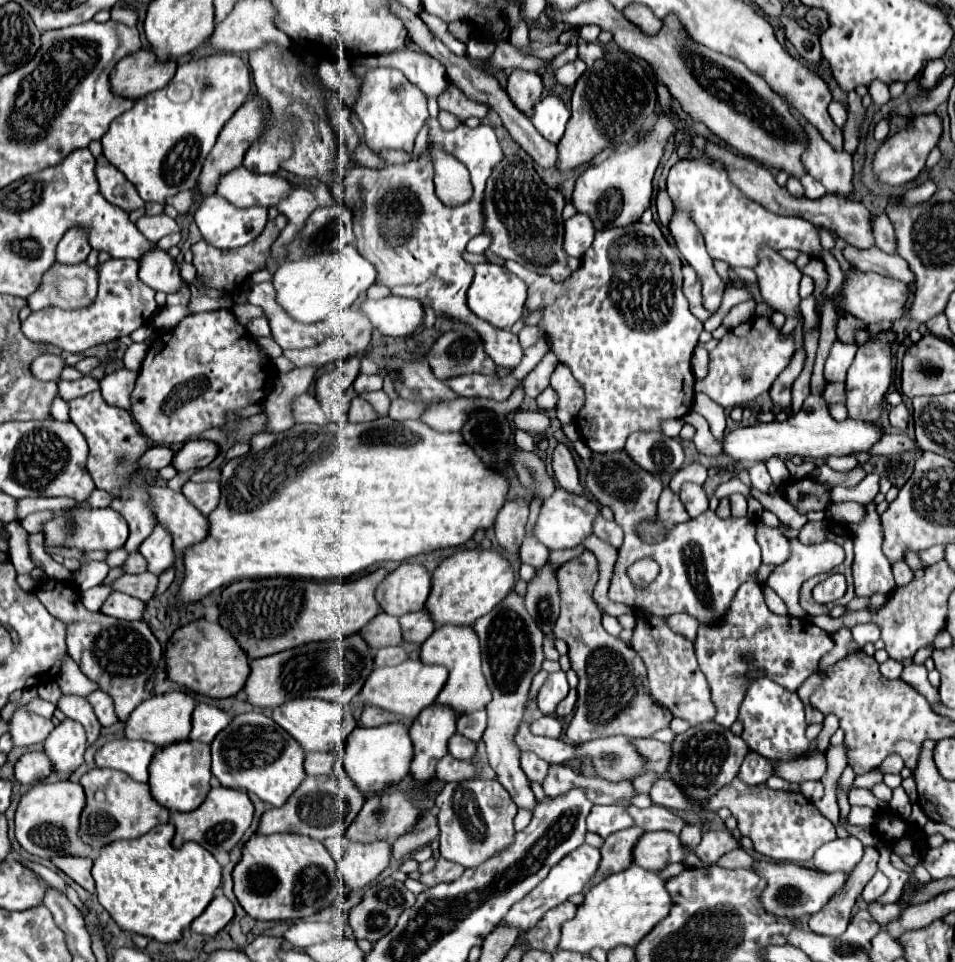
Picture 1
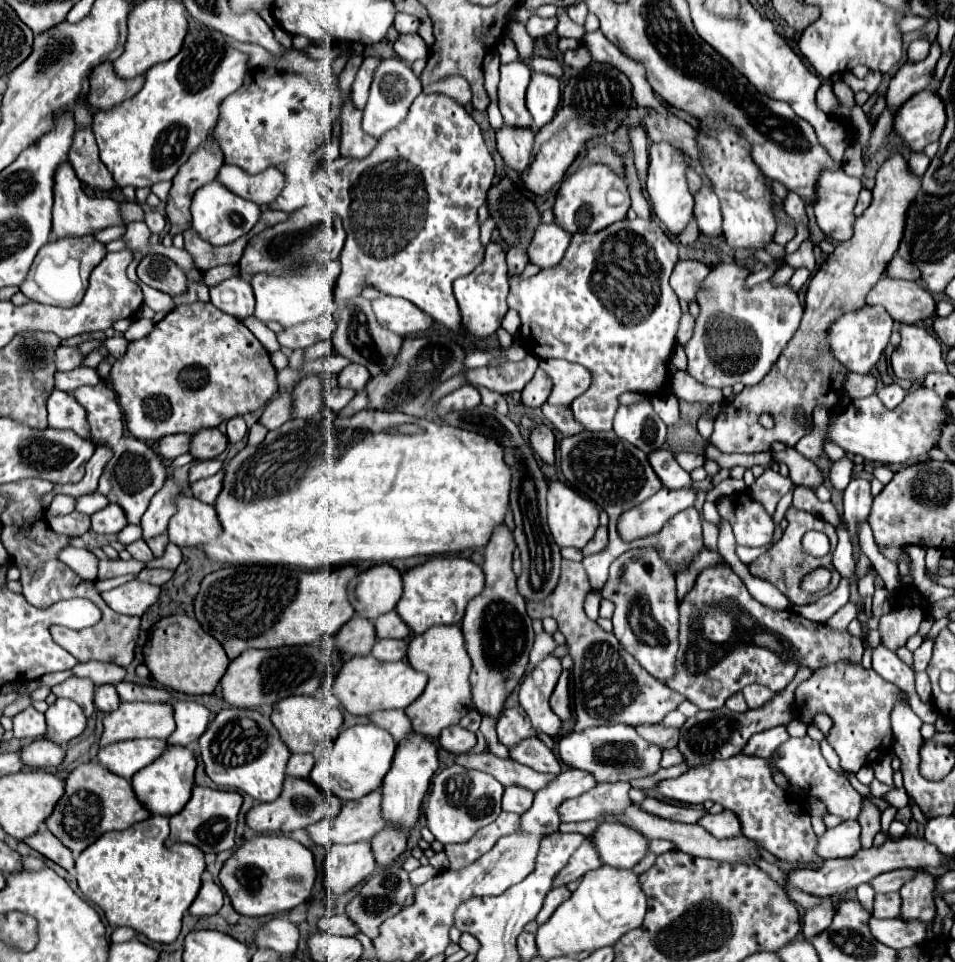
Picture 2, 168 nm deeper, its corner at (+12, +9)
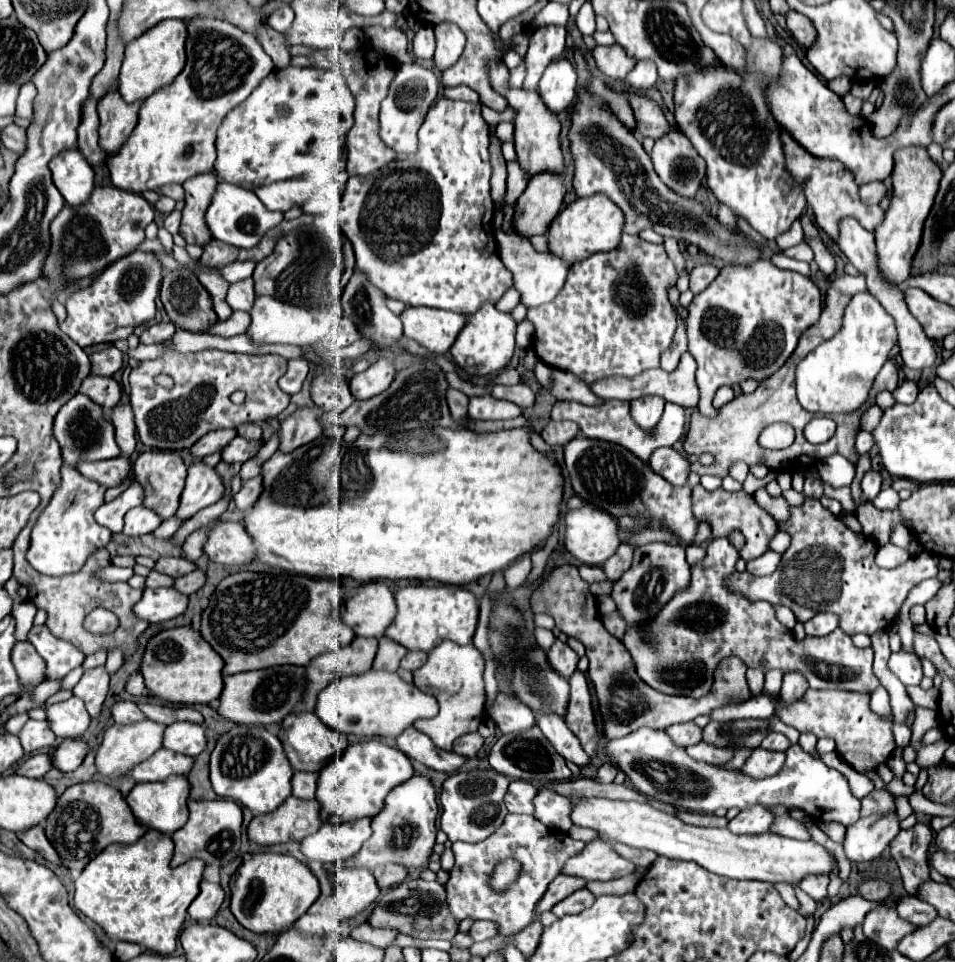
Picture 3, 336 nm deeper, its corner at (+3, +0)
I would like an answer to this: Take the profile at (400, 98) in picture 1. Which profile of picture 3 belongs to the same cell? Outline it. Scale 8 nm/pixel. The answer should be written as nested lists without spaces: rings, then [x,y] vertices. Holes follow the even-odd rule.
[[[402,64],[390,84],[388,96],[380,106],[380,138],[396,152],[416,152],[416,132],[424,122],[430,104],[440,92],[438,76],[422,64]]]

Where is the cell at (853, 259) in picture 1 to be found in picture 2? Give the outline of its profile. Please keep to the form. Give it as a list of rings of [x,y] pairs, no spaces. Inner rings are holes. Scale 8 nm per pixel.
[[[899,255],[893,257],[891,265],[887,267],[887,275],[895,277],[895,279],[909,279],[909,281],[919,281],[921,279],[921,271],[911,261],[901,259]]]

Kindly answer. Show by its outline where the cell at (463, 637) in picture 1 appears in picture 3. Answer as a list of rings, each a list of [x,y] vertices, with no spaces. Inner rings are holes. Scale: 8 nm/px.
[[[444,640],[442,644],[438,644],[428,654],[428,662],[420,670],[414,672],[414,684],[438,700],[440,712],[438,716],[428,718],[428,720],[416,720],[414,728],[430,736],[430,740],[442,750],[452,750],[452,742],[456,738],[476,732],[484,714],[482,674],[484,674],[484,656],[474,644],[460,646],[452,640]]]

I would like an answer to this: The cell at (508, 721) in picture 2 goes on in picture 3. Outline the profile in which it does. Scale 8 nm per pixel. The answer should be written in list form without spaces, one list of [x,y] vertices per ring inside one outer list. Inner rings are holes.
[[[502,692],[498,694],[496,704],[490,710],[490,716],[496,722],[496,726],[502,730],[502,734],[514,734],[520,730],[528,730],[536,724],[534,712],[526,704]]]

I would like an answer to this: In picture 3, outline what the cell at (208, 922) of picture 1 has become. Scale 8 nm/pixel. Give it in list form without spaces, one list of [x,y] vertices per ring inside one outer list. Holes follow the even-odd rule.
[[[202,880],[202,884],[200,884],[200,894],[198,894],[198,898],[192,902],[188,914],[190,914],[192,920],[196,920],[196,922],[210,922],[212,918],[216,918],[216,914],[218,914],[222,902],[224,902],[224,890],[220,888],[220,884]]]

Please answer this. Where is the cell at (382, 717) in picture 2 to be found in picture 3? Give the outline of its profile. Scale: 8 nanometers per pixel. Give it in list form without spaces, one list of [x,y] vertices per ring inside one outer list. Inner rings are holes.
[[[410,726],[408,730],[404,730],[398,738],[396,738],[396,746],[410,758],[416,760],[432,770],[440,770],[440,772],[456,772],[464,758],[458,756],[456,752],[446,752],[434,746],[434,742],[418,732],[414,726]]]

